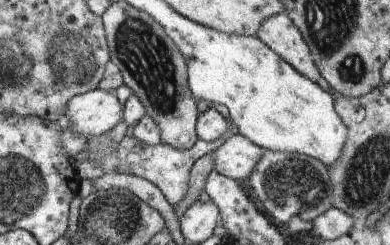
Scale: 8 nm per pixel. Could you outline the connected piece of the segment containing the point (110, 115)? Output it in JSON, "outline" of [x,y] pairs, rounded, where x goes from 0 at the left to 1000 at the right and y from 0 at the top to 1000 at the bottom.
{"outline":[[[233,367],[174,420],[162,502],[213,555],[279,543],[318,482],[318,433],[295,371]]]}

